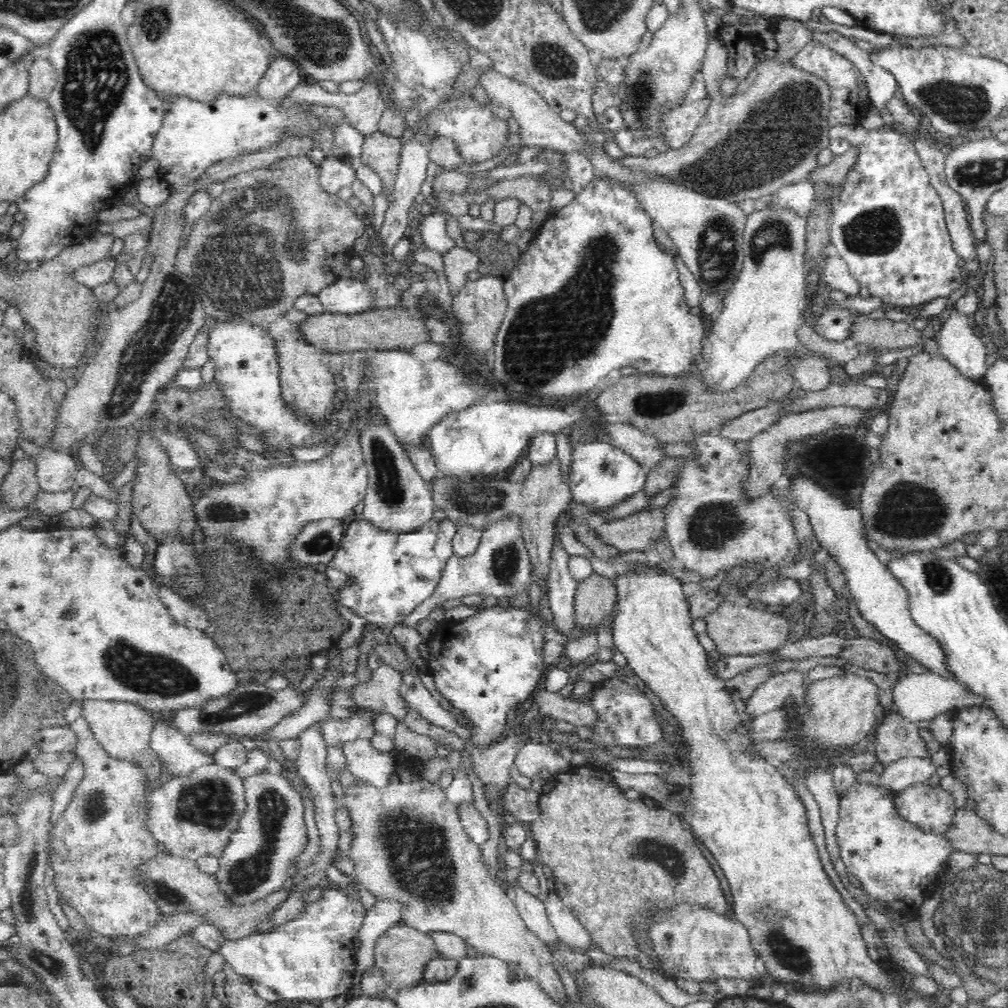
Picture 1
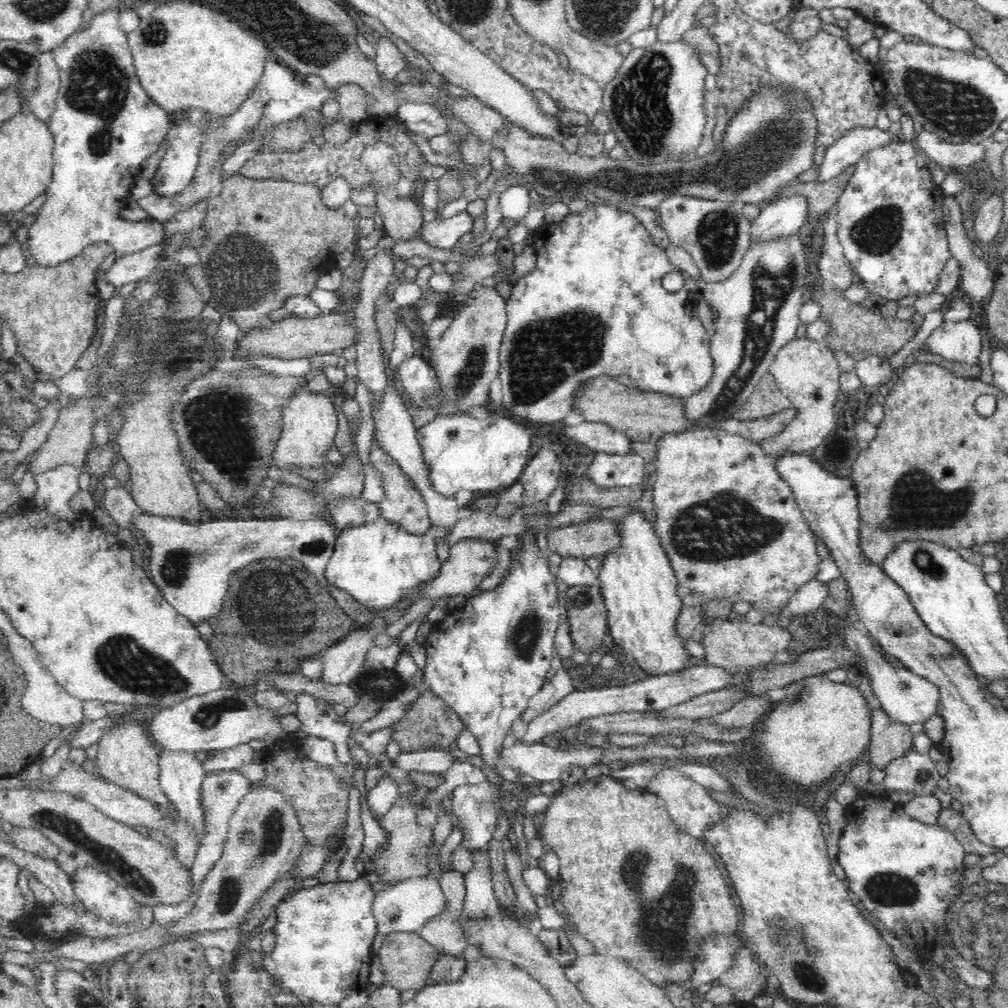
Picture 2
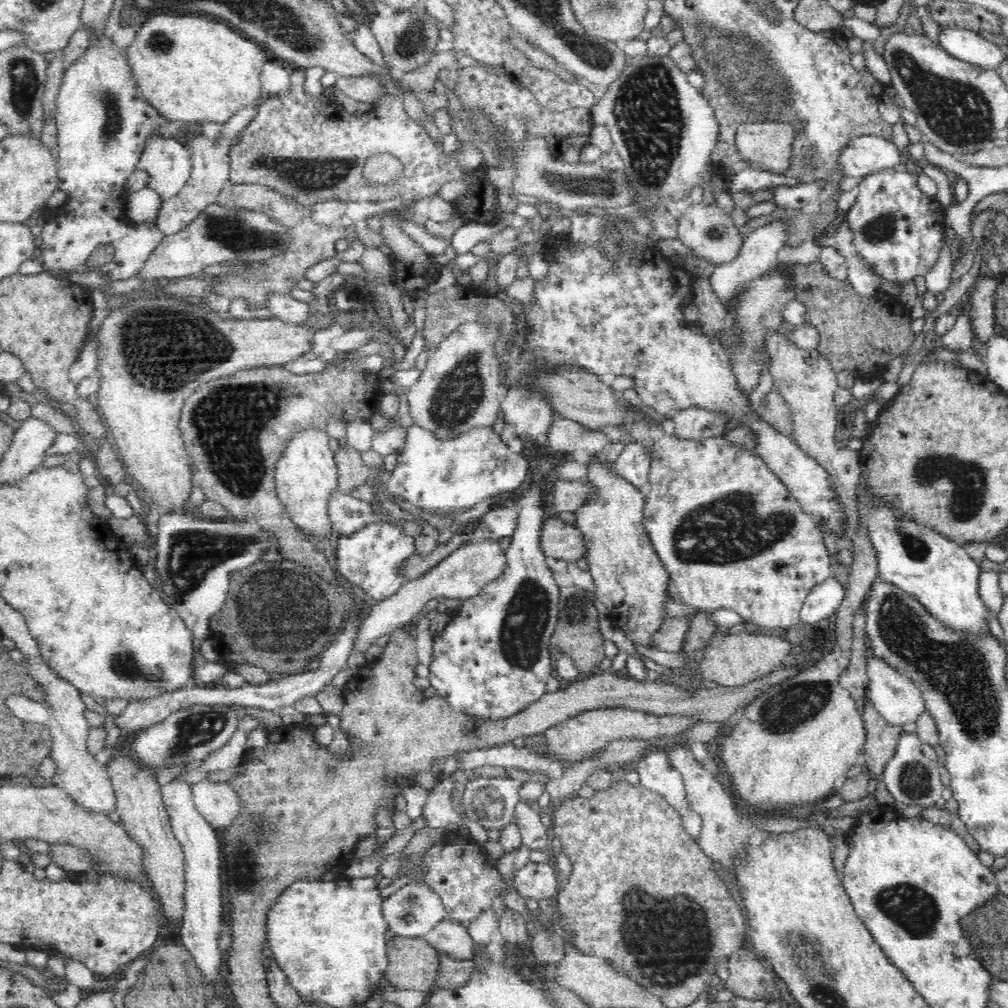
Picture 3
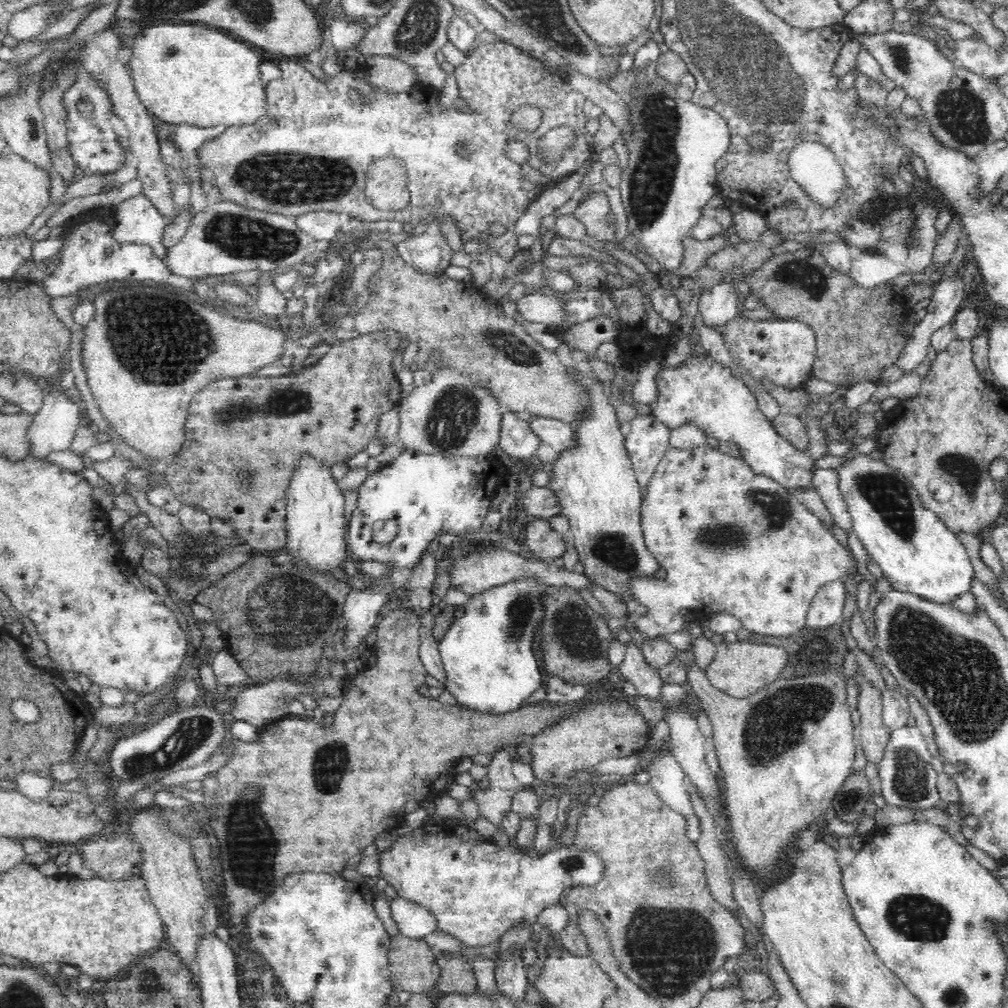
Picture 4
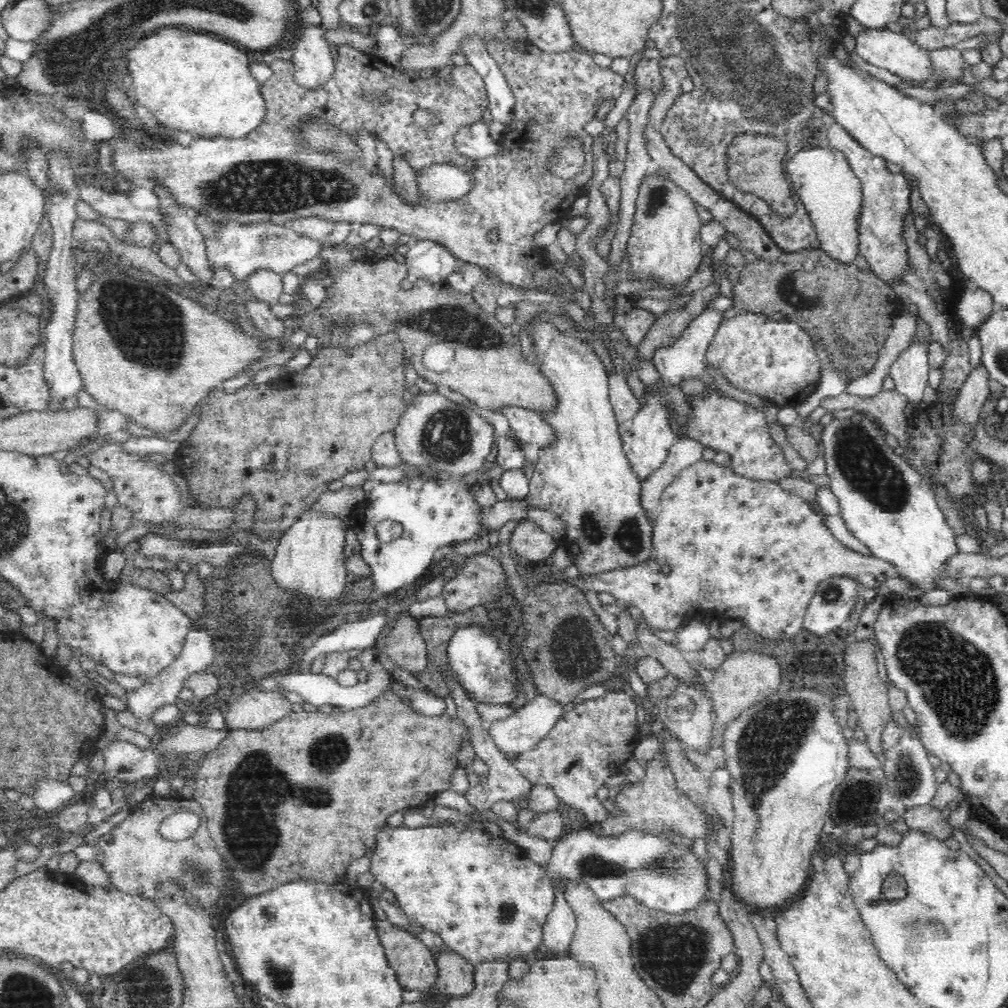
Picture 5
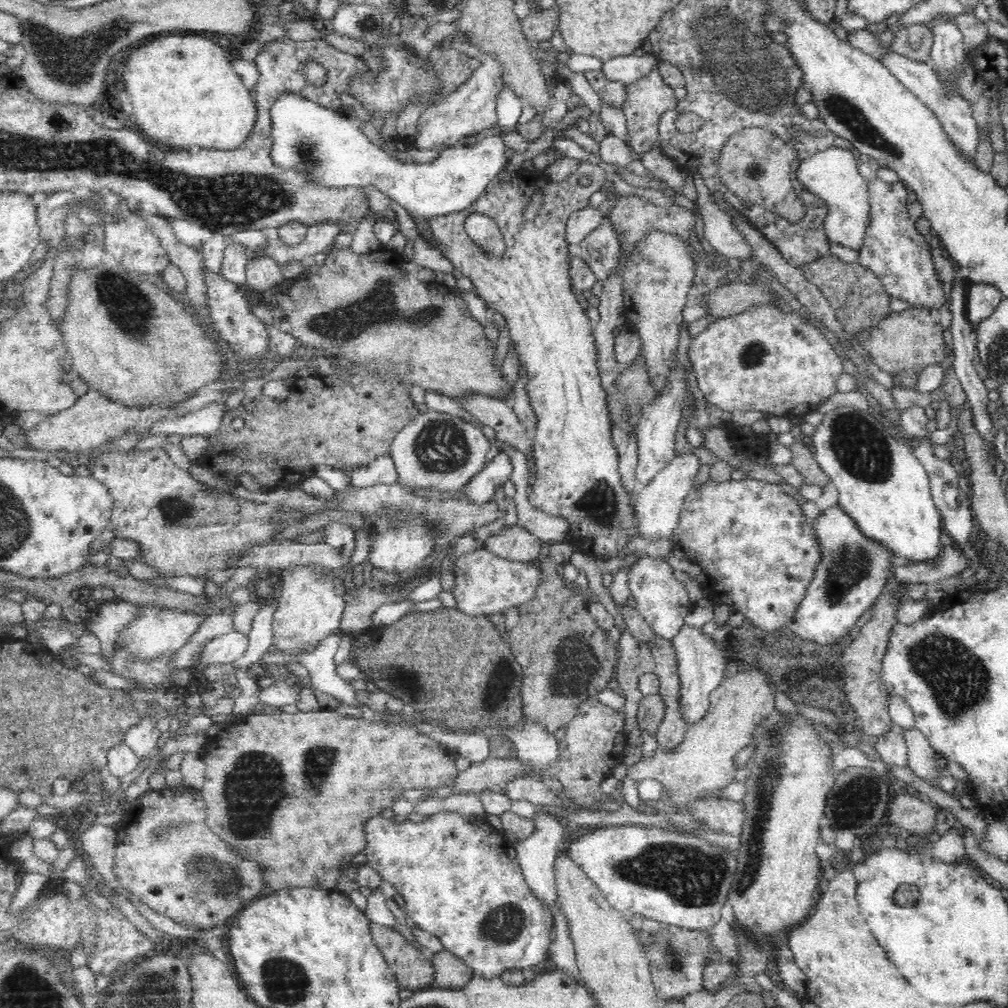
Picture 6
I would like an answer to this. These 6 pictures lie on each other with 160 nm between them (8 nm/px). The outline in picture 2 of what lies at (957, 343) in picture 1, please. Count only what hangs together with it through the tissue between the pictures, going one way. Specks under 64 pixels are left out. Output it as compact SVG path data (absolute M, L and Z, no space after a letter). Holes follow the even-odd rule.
M974 321L943 322L927 338L929 350L951 361L976 364L982 346L980 330Z

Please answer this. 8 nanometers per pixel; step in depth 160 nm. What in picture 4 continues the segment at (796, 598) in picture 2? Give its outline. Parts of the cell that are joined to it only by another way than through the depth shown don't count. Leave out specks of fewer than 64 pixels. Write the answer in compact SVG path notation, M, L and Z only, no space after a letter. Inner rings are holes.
M843 579L833 580L819 588L807 613L807 627L818 630L841 623L844 620L846 597Z

